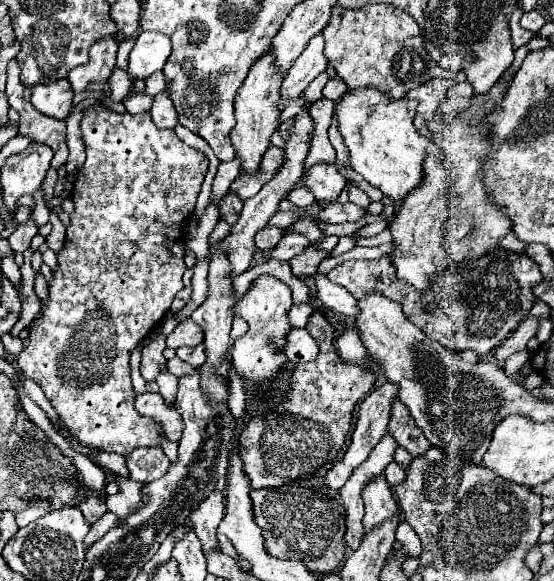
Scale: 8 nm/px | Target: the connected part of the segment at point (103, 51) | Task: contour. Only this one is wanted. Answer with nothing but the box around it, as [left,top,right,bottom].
[67,36,117,94]

